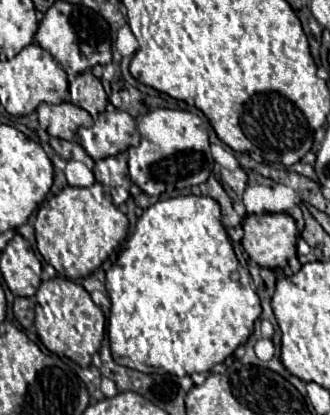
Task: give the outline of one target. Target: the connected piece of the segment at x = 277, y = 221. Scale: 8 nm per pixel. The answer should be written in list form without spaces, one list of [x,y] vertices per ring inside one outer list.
[[[250,214],[244,218],[242,228],[242,246],[258,266],[282,268],[296,256],[298,228],[290,214]]]

